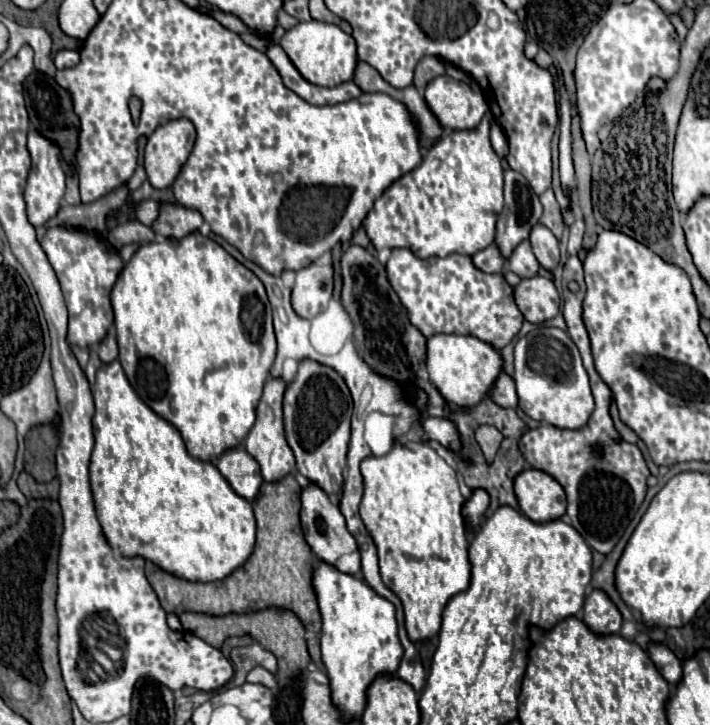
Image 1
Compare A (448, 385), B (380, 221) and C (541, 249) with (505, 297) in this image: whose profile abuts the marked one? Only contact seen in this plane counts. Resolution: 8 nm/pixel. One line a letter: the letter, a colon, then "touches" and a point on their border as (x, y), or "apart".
A: touches (467, 335)
B: touches (429, 257)
C: apart

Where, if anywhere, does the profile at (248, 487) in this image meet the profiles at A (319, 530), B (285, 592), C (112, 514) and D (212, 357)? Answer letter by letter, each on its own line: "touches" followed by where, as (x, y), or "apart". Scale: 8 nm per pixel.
A: apart
B: touches (258, 492)
C: touches (229, 483)
D: touches (227, 450)

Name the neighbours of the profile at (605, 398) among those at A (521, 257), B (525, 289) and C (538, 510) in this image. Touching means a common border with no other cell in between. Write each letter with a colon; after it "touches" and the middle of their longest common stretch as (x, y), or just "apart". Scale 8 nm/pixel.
A: apart
B: touches (561, 303)
C: touches (557, 482)

